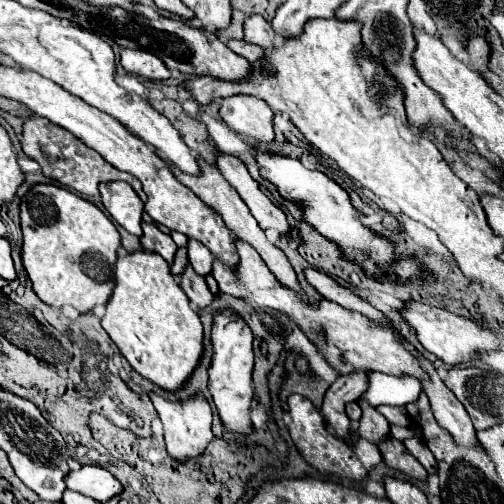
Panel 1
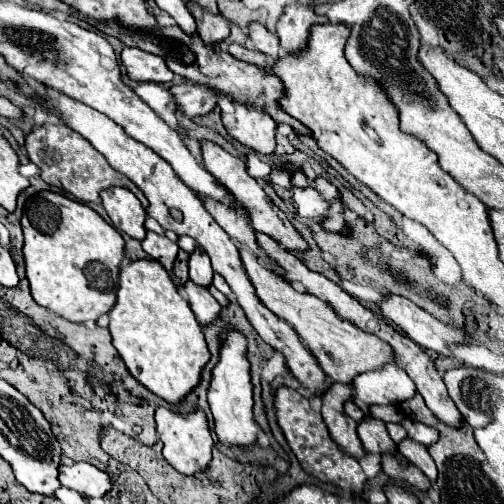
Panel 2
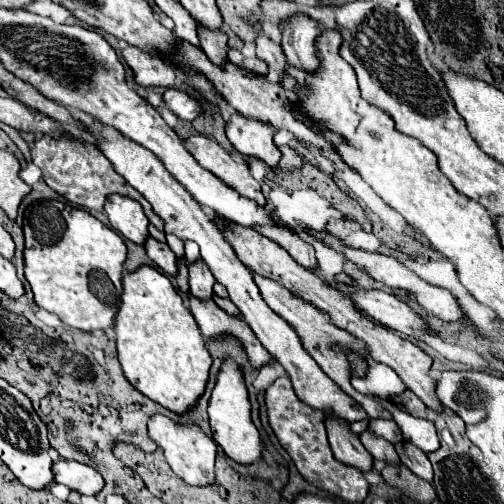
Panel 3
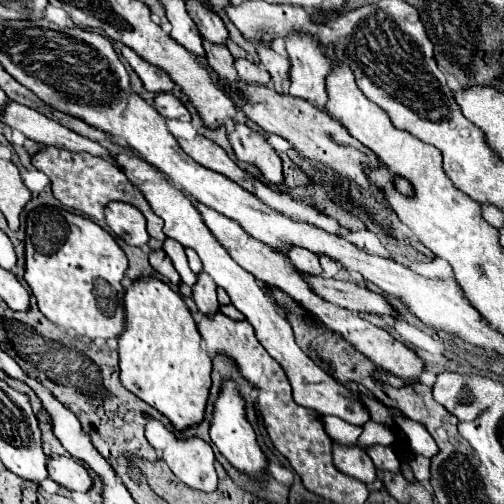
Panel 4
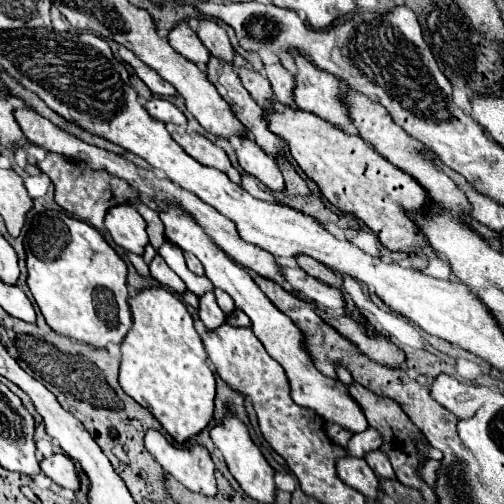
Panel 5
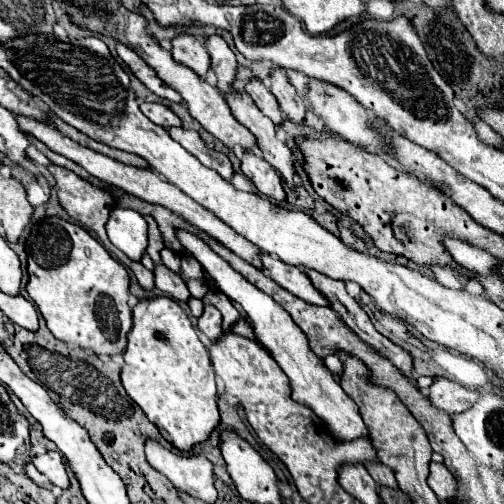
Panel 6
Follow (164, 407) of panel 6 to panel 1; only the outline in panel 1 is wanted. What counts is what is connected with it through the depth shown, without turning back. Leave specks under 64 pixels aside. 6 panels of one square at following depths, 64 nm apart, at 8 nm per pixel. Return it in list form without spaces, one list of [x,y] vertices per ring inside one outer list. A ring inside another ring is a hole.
[[[120,250],[120,256],[118,256],[118,262],[116,262],[116,272],[114,272],[114,280],[116,280],[116,286],[114,286],[114,292],[112,292],[112,298],[108,300],[108,304],[106,304],[106,316],[104,316],[104,320],[102,320],[102,326],[104,326],[104,330],[108,332],[108,336],[112,338],[112,342],[118,346],[118,350],[122,352],[122,356],[128,360],[128,364],[142,376],[142,378],[146,378],[146,380],[150,380],[152,384],[156,384],[158,388],[162,388],[162,390],[166,390],[166,392],[176,392],[176,390],[180,390],[188,380],[190,380],[190,376],[192,376],[192,372],[198,368],[198,364],[200,364],[200,360],[202,360],[202,356],[204,356],[204,334],[202,334],[202,324],[200,324],[200,318],[198,318],[198,314],[190,308],[190,304],[188,304],[188,298],[184,296],[184,292],[178,288],[178,284],[174,282],[174,276],[170,274],[170,266],[168,266],[168,262],[162,258],[162,256],[158,256],[158,254],[152,254],[152,252],[134,252],[134,254],[122,254],[122,250]]]

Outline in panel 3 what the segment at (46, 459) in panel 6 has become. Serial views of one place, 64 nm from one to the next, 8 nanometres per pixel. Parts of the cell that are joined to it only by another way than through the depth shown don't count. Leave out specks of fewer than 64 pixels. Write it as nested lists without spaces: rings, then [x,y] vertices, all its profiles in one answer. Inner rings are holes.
[[[58,460],[52,464],[54,480],[58,484],[68,486],[78,494],[96,494],[104,486],[102,476],[88,464],[80,464],[74,460]]]

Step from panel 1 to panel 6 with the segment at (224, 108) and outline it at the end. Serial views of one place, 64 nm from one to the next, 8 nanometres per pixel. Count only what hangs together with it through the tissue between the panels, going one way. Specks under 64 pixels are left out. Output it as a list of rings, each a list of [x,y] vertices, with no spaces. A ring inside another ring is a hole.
[[[244,152],[242,158],[242,174],[256,186],[256,190],[276,204],[282,204],[286,200],[284,186],[280,184],[280,176],[272,170],[272,166],[258,154]]]

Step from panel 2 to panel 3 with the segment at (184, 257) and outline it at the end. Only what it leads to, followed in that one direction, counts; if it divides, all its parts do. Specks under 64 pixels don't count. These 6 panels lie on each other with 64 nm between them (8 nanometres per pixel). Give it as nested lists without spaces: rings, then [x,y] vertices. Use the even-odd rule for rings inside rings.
[[[178,262],[178,276],[176,276],[176,284],[180,288],[182,294],[188,292],[188,270],[186,270],[186,262]]]

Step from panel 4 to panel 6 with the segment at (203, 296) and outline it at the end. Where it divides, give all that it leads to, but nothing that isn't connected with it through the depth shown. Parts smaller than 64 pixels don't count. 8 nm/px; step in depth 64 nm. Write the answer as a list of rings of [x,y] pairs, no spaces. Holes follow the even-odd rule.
[[[206,306],[206,308],[204,308],[204,314],[198,318],[198,328],[200,328],[200,332],[202,332],[210,342],[218,342],[220,336],[222,336],[220,324],[222,324],[220,312],[218,312],[216,308],[212,308],[212,306]]]

